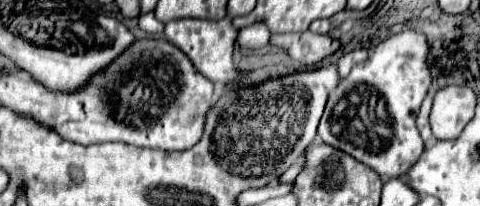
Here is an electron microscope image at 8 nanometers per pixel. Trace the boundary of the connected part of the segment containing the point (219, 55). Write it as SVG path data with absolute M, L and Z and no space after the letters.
M183 17L183 19L173 19L171 23L165 25L165 39L173 41L181 51L185 51L187 57L195 63L195 69L199 73L219 83L229 83L239 77L239 71L233 67L233 61L231 61L235 37L237 37L237 29L233 29L229 17L221 21Z

